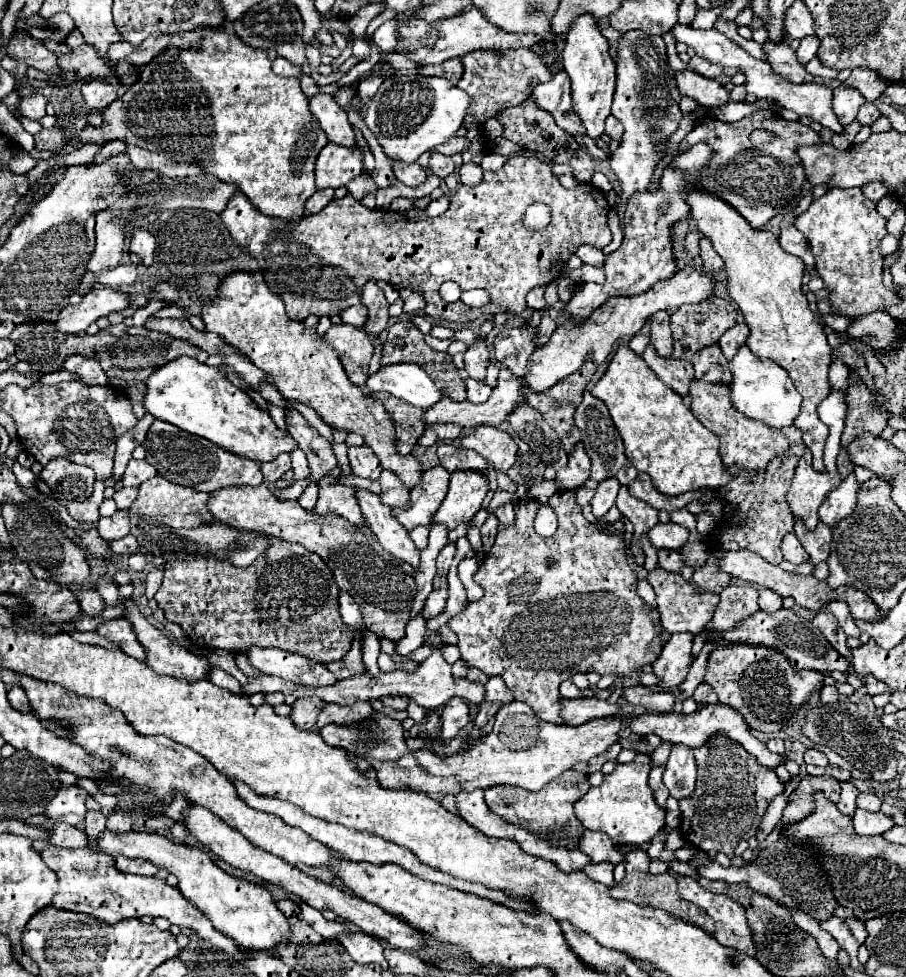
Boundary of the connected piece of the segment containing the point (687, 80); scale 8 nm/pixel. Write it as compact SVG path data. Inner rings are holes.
M692 68L676 72L674 78L676 78L680 92L688 98L694 98L700 106L716 108L716 106L722 106L724 102L728 102L728 98L730 98L728 90L718 80L704 78L702 74L694 72Z

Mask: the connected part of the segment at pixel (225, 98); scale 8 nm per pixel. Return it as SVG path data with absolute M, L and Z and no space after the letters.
M204 28L200 48L166 46L166 50L162 50L150 64L144 66L138 82L134 82L134 86L130 86L124 92L124 96L120 96L118 102L114 102L114 106L108 106L102 114L104 114L106 126L102 126L102 130L84 128L82 132L78 132L78 147L80 147L80 144L102 144L102 134L106 134L106 138L110 138L110 140L126 140L128 144L142 146L142 148L146 148L150 152L158 152L158 154L162 154L166 158L172 158L176 162L200 162L200 164L204 164L204 172L214 174L222 182L234 182L260 212L264 212L268 216L278 216L278 218L284 218L284 220L296 220L296 222L302 220L304 202L316 192L316 186L314 186L314 162L316 162L318 152L328 144L324 130L320 128L318 120L314 118L314 114L308 108L308 98L300 90L300 80L298 78L280 78L280 76L276 76L272 72L272 62L268 60L266 50L252 48L252 46L244 44L236 32L228 32L228 30Z

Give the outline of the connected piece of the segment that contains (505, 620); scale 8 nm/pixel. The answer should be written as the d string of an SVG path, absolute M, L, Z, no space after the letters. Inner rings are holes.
M556 492L552 498L550 498L550 506L554 508L556 516L558 516L558 530L552 538L544 538L544 536L538 536L534 532L534 516L538 512L538 504L532 502L532 500L520 500L516 504L516 522L510 524L510 526L504 526L504 524L498 524L498 534L496 534L496 544L492 546L492 552L490 556L486 556L478 568L478 572L474 574L474 580L484 588L484 596L478 600L478 602L468 602L466 608L462 612L458 612L450 622L450 630L458 636L458 648L462 650L462 660L468 664L468 666L474 666L478 670L482 670L486 676L500 676L506 686L514 692L516 700L520 702L526 702L540 720L546 720L550 724L566 724L564 718L560 716L560 694L558 694L558 686L564 682L564 680L570 680L576 672L582 672L582 674L588 674L588 672L598 672L600 676L604 674L622 674L622 676L630 676L634 672L638 672L644 664L652 664L660 650L662 650L662 640L660 640L660 634L662 634L662 628L660 628L660 614L658 610L652 610L650 606L644 604L644 600L638 596L636 592L636 572L628 566L626 562L626 552L624 552L624 540L618 538L618 536L612 536L608 530L598 530L596 524L588 522L584 516L582 516L582 508L578 506L576 502L576 494L574 492ZM546 558L554 558L554 566L546 566Z

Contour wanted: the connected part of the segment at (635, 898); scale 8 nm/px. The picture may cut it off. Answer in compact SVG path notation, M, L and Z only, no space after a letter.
M634 850L634 852L626 854L624 860L626 860L626 876L624 876L624 880L620 884L616 884L614 888L610 888L610 896L612 898L616 898L616 900L618 898L620 900L628 900L628 902L634 902L634 904L652 904L652 906L660 904L660 908L666 914L676 916L676 918L680 918L684 922L690 922L690 924L702 928L704 932L708 932L710 936L714 934L714 920L700 906L694 906L692 902L680 898L680 894L678 894L678 882L676 882L676 878L672 874L668 874L668 872L660 874L660 876L650 874L650 870L648 870L648 854L646 852Z

